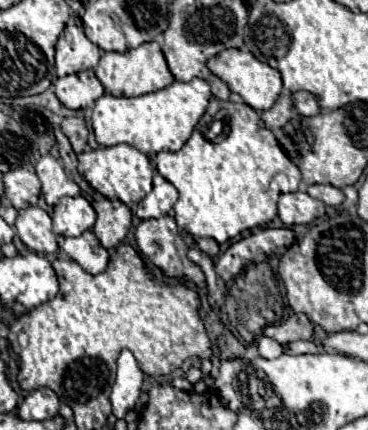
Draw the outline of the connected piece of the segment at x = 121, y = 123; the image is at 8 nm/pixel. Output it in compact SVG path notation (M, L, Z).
M192 79L188 83L174 81L166 89L146 93L140 97L114 97L102 95L92 113L92 127L100 145L132 145L140 153L178 151L190 139L196 123L204 115L210 99L210 85L204 79Z

